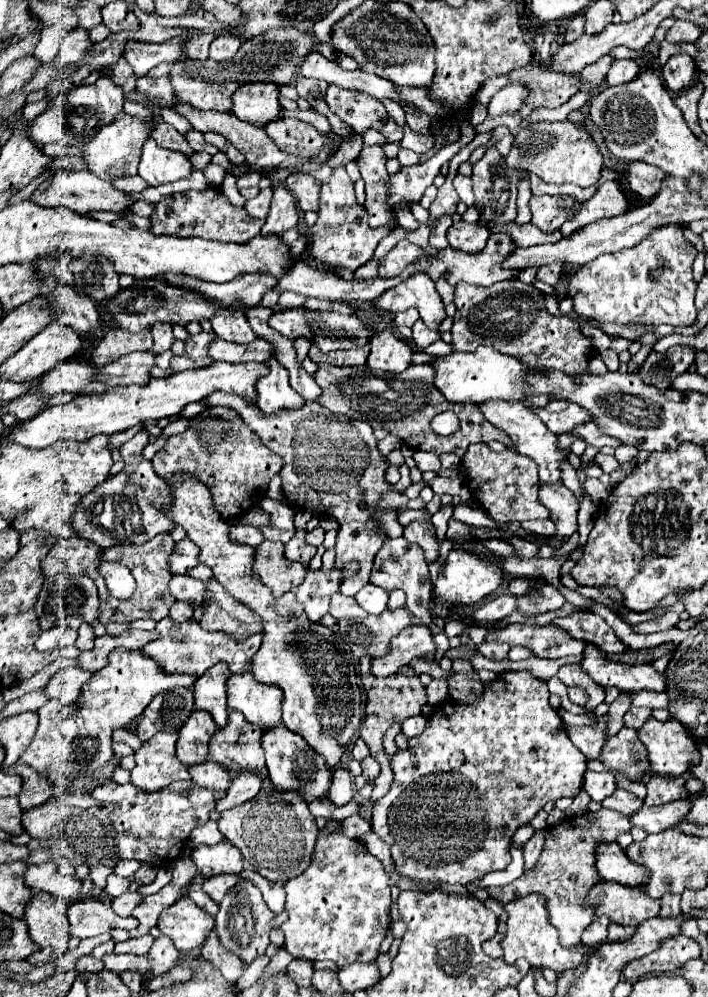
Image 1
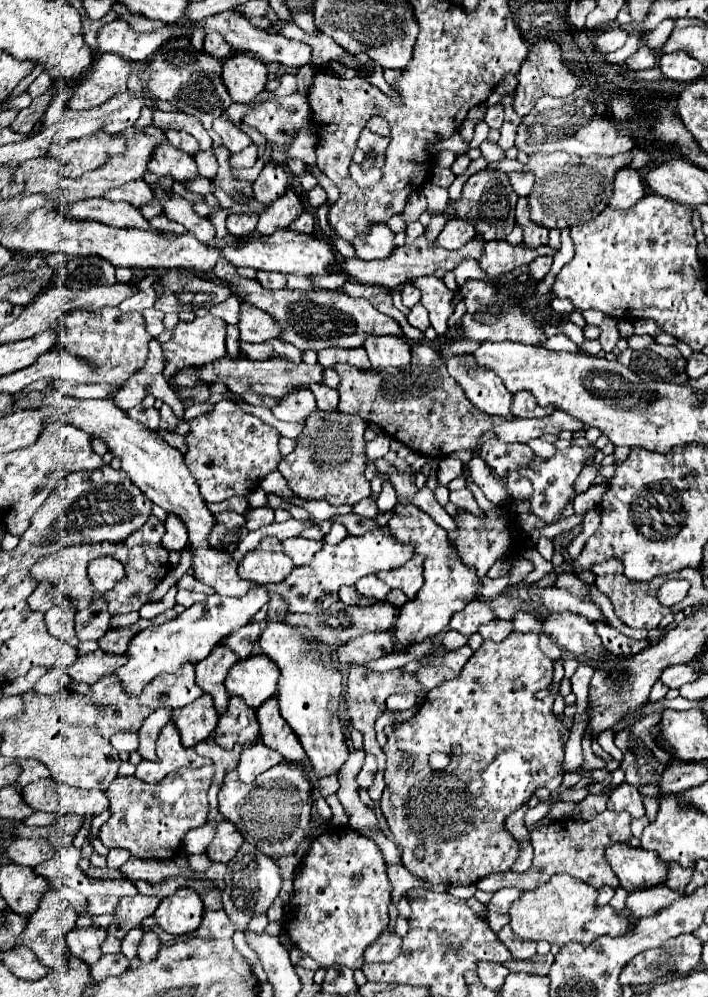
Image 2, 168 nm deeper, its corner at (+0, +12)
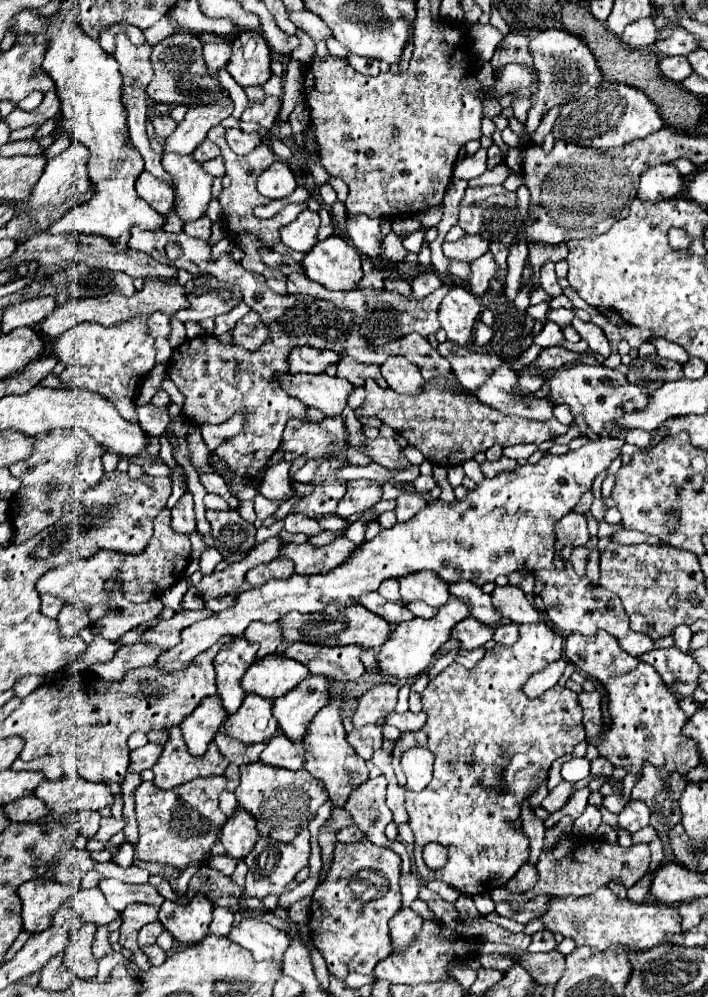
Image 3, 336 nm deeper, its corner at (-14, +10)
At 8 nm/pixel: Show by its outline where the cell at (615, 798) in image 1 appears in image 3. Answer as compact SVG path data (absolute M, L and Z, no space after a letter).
M630 801L626 803L626 807L618 813L618 823L628 829L630 833L636 833L638 829L646 827L650 821L650 809L648 805L644 805L644 801Z

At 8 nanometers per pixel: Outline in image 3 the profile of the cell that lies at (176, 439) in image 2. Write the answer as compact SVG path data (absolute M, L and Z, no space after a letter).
M200 473L200 483L206 487L208 493L216 493L216 495L224 497L230 507L238 507L238 505L240 505L240 501L230 495L230 489L226 487L226 483L222 481L220 475L214 475L214 473Z

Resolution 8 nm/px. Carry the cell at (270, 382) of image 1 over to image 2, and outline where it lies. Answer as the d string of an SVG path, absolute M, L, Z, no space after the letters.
M298 391L298 395L284 395L280 405L272 409L272 415L280 421L304 423L312 411L316 411L316 399L312 391Z

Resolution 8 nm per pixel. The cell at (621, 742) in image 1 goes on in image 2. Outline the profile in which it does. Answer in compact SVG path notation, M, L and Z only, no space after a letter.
M658 709L658 711L654 711L654 713L650 713L650 715L646 715L644 719L640 719L640 721L636 721L632 727L626 727L624 731L620 731L620 733L616 733L616 737L614 737L614 743L616 743L616 747L624 753L624 761L622 761L622 769L624 769L624 773L626 773L626 783L630 783L630 785L634 785L636 789L646 789L646 795L648 797L660 797L662 793L658 791L660 789L660 781L662 781L662 773L664 773L664 769L666 769L666 765L670 763L670 755L664 751L664 749L660 749L656 743L654 743L654 739L650 739L650 735L648 735L648 729L650 727L656 727L658 723L660 723L660 717L662 717L662 711L664 709Z

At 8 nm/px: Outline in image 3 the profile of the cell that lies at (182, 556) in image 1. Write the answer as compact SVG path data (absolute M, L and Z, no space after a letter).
M186 493L180 497L176 507L172 509L172 529L180 535L196 535L196 517L194 517L194 501L192 493Z

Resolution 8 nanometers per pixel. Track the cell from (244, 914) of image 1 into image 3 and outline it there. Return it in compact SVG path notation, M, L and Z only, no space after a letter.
M302 829L300 835L284 845L280 841L274 841L274 839L266 839L266 837L260 837L254 845L254 849L250 851L250 855L244 859L244 863L248 865L248 875L246 875L246 885L244 885L244 895L240 897L240 905L246 903L246 899L250 897L266 897L270 893L274 895L280 895L284 893L286 885L290 881L294 881L296 873L308 865L308 855L310 855L310 843L308 843L308 829Z

